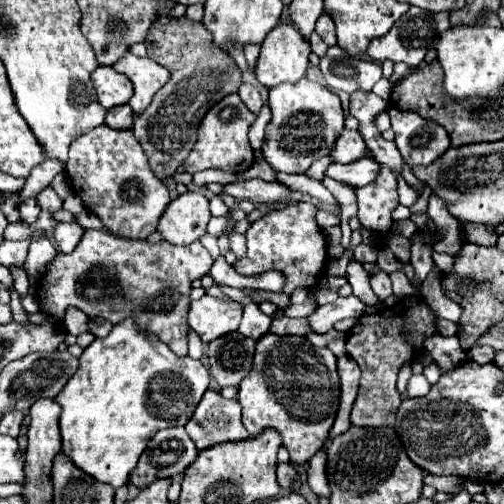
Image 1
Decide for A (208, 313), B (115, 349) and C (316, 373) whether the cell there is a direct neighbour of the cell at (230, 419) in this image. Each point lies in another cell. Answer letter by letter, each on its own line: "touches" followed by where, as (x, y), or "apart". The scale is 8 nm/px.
A: apart
B: touches (196, 406)
C: touches (241, 419)

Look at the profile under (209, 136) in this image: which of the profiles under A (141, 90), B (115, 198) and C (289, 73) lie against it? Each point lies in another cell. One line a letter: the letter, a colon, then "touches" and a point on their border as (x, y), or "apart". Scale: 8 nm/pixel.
A: apart
B: apart
C: apart

